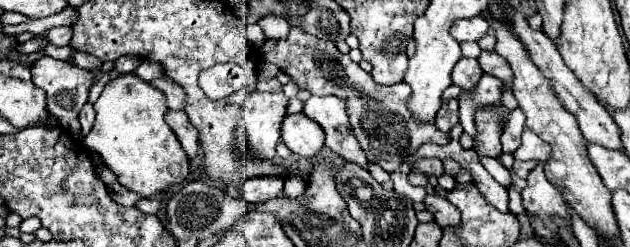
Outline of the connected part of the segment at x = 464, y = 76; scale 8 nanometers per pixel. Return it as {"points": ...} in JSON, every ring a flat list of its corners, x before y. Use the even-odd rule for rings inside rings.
{"points":[[461,58,453,70,453,84,461,86,463,92,469,92,479,84,481,76,483,76,483,72,475,58]]}

